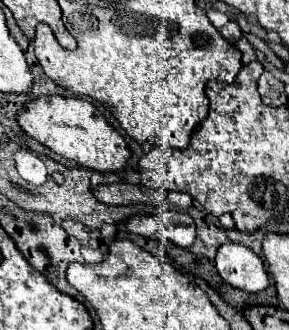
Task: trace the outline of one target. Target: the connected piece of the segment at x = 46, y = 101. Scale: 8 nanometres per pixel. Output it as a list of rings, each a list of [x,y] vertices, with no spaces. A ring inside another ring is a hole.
[[[41,96],[35,102],[29,102],[27,108],[23,112],[19,112],[19,124],[21,128],[37,142],[41,142],[43,146],[51,148],[53,152],[77,162],[79,166],[97,170],[101,174],[109,174],[109,172],[121,172],[125,170],[125,162],[129,160],[129,146],[125,142],[125,138],[105,120],[105,116],[87,100],[83,98],[63,98],[63,96]]]

